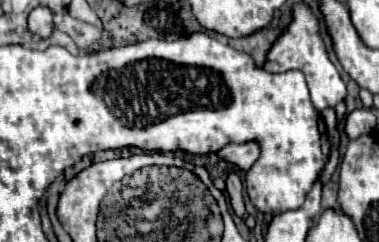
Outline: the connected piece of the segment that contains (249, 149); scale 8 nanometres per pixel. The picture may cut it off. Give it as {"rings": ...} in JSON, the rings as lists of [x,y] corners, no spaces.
{"rings":[[[247,141],[247,143],[229,143],[219,151],[219,157],[233,163],[239,169],[249,169],[257,159],[259,159],[259,143],[257,141]]]}

